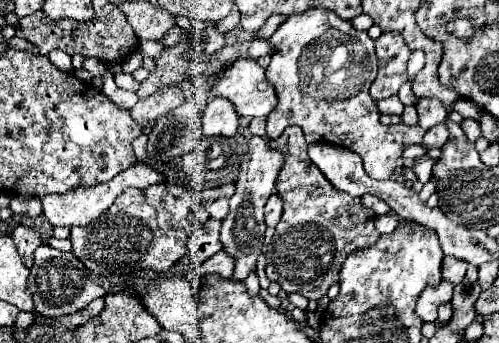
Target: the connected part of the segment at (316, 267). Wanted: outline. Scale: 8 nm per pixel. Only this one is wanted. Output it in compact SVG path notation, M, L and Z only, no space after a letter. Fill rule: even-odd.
M289 126L283 132L283 142L273 142L273 146L285 150L285 162L275 182L285 206L275 234L265 246L267 278L277 282L287 294L297 292L307 300L321 300L329 286L339 282L339 270L347 256L379 240L379 232L373 226L375 214L361 204L361 198L353 198L329 184L309 160L307 142L299 126Z

